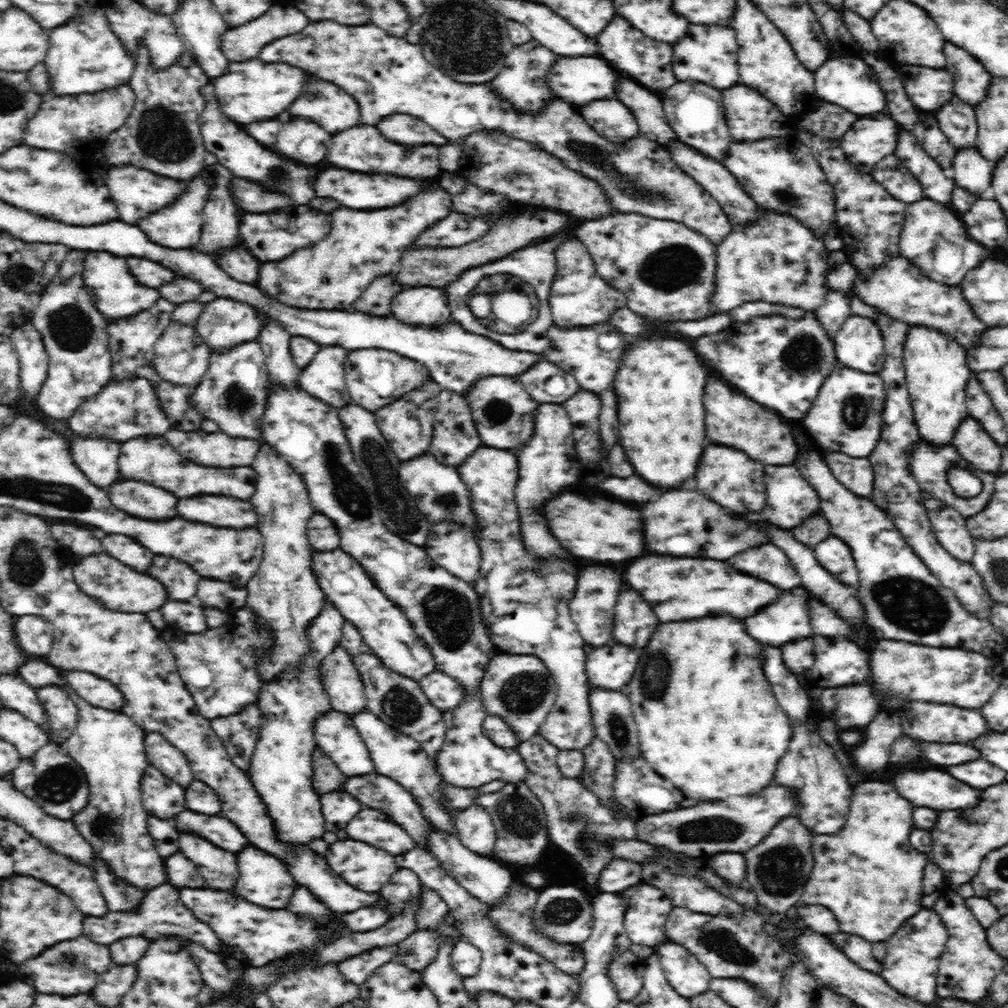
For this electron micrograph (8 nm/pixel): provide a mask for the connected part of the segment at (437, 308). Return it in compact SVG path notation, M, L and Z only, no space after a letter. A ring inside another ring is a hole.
M420 285L419 287L410 287L408 290L403 290L399 292L392 300L392 316L400 321L403 321L406 324L414 325L414 324L424 324L424 327L432 327L428 326L428 324L442 324L442 320L450 320L450 312L448 312L448 300L444 300L444 290L441 288L434 288L428 285Z

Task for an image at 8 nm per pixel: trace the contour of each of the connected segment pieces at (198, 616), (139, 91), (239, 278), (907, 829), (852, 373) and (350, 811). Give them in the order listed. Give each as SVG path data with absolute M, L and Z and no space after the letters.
M168 602L159 608L164 620L170 625L176 625L180 630L190 633L203 633L209 629L202 608L196 608L188 602Z
M145 46L137 49L134 70L128 80L136 95L134 108L126 122L104 140L102 154L113 166L131 165L177 181L190 181L208 168L208 150L200 133L199 116L205 107L201 90L209 78L191 55L188 57L192 62L182 66L179 62L185 54L186 51L170 67L156 68L148 49Z
M242 246L215 259L222 270L224 270L233 280L242 284L257 286L259 269L261 263L252 257Z
M866 780L854 786L848 816L840 832L812 837L810 849L814 867L795 906L825 906L834 913L839 931L860 936L872 944L887 942L905 921L923 908L922 879L928 860L924 853L911 845L909 839L911 830L915 828L912 816L915 808L892 788L892 784Z
M844 366L836 367L824 380L812 408L801 425L812 434L818 449L842 452L852 458L869 458L880 440L882 410L885 407L885 386L880 374L868 375Z
M345 791L324 794L320 802L328 832L340 830L340 826L346 826L360 812L360 802Z

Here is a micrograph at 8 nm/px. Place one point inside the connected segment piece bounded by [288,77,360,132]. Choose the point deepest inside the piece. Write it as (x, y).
(327, 104)

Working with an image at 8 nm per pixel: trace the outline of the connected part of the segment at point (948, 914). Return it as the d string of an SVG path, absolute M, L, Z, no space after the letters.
M950 889L946 896L942 896L933 909L942 919L949 934L945 949L939 958L936 989L938 997L980 1002L986 996L992 981L1002 972L1006 959L990 946L986 929L978 924L979 920L976 920L965 899L953 889Z

